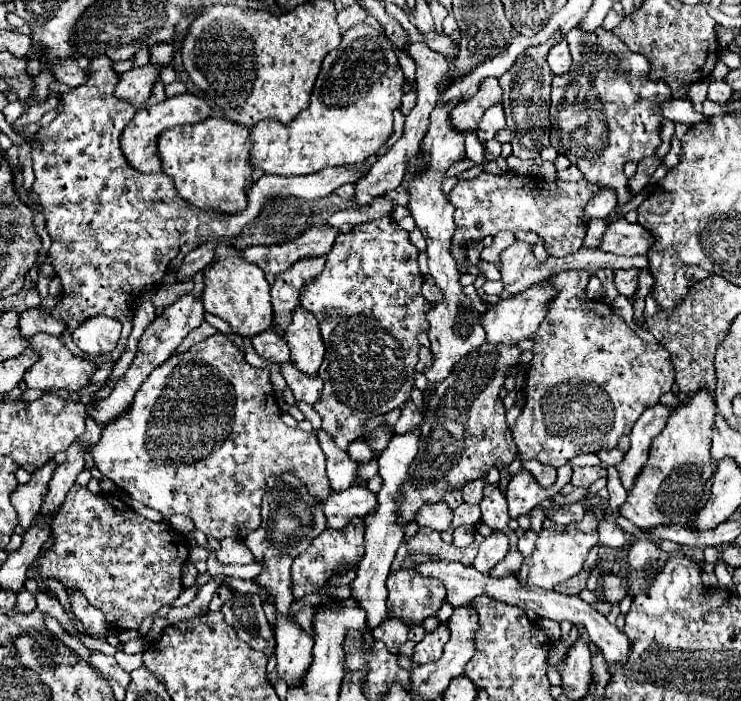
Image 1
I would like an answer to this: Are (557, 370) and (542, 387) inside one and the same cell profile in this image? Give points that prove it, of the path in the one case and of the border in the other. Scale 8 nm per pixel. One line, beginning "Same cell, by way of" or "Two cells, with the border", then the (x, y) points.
Same cell, by way of (548, 379)

